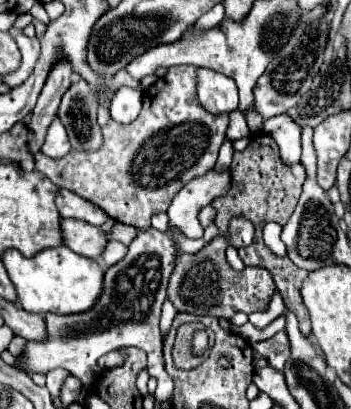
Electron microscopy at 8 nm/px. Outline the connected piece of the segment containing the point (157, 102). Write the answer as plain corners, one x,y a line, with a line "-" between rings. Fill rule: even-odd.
175,65
175,67
169,67
167,75
157,79
143,93
143,109
133,123
121,125
117,121
109,121
101,129
103,143
97,151
71,149
71,153
61,159
49,159
43,153
37,153
35,169
47,175
57,187
71,189
75,195
101,207
111,219
145,231
151,227
151,217
159,211
167,211
171,199
181,191
181,187
187,181
201,177
209,169
213,169
219,147
225,139
227,125
229,125
229,115
213,117
209,111
201,107
197,99
197,67

